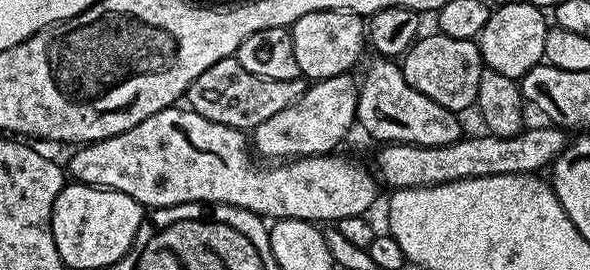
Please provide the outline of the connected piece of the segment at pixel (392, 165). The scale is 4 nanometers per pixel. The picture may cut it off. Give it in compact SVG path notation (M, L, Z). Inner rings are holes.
M540 123L537 129L525 128L524 132L513 137L461 136L459 141L446 147L422 147L421 145L398 145L388 143L377 155L376 161L384 172L384 181L397 189L420 189L424 185L441 185L447 181L461 181L471 177L489 177L507 173L535 174L544 171L564 150L566 133L563 128L551 123Z

